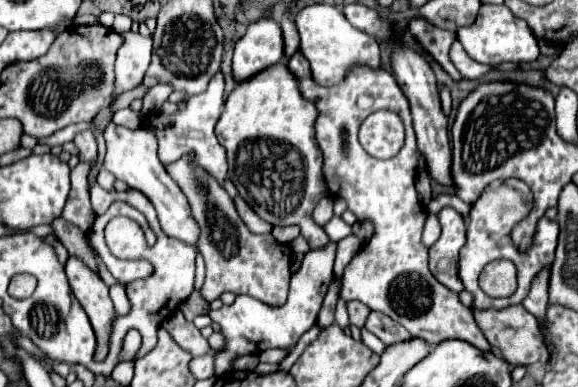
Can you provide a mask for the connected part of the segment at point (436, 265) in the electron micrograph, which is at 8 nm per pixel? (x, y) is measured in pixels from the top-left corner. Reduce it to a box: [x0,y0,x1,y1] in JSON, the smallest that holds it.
[430,206,466,292]

